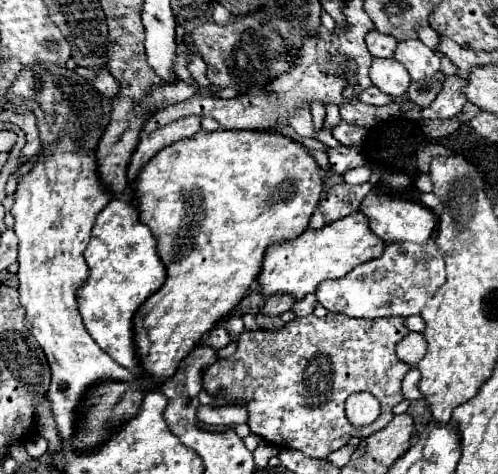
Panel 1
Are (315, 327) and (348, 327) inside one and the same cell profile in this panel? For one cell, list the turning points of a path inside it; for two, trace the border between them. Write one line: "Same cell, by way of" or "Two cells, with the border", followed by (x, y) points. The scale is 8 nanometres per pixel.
Same cell, by way of (329, 332)

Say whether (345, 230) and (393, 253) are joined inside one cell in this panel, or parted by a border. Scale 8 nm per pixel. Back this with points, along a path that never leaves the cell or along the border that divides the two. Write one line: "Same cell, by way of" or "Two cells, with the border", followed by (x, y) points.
Two cells, with the border (315, 293), (316, 288), (322, 282), (344, 277), (356, 266), (368, 262), (368, 260), (380, 258), (385, 245)

